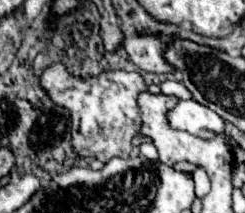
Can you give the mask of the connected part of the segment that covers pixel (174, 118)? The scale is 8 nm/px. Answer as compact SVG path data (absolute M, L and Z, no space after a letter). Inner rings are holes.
M179 100L179 104L167 114L169 124L177 130L185 130L197 138L211 140L225 132L225 122L219 114L195 100Z

